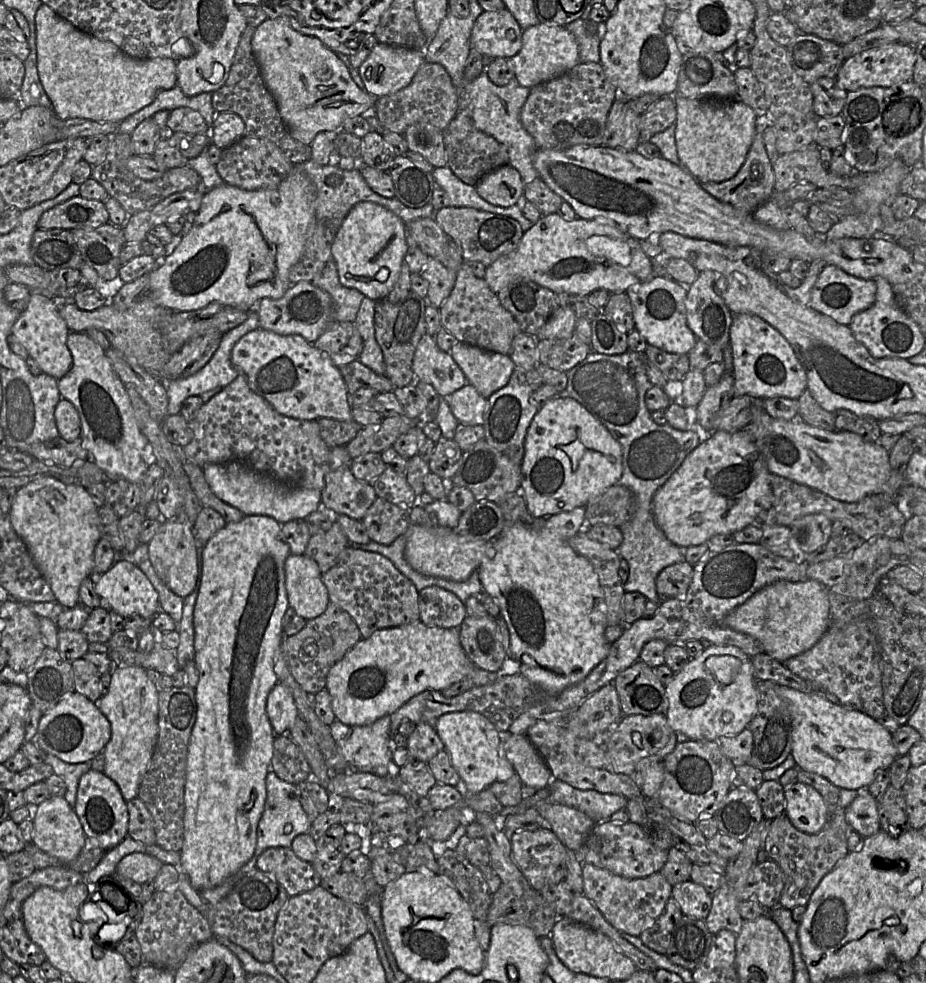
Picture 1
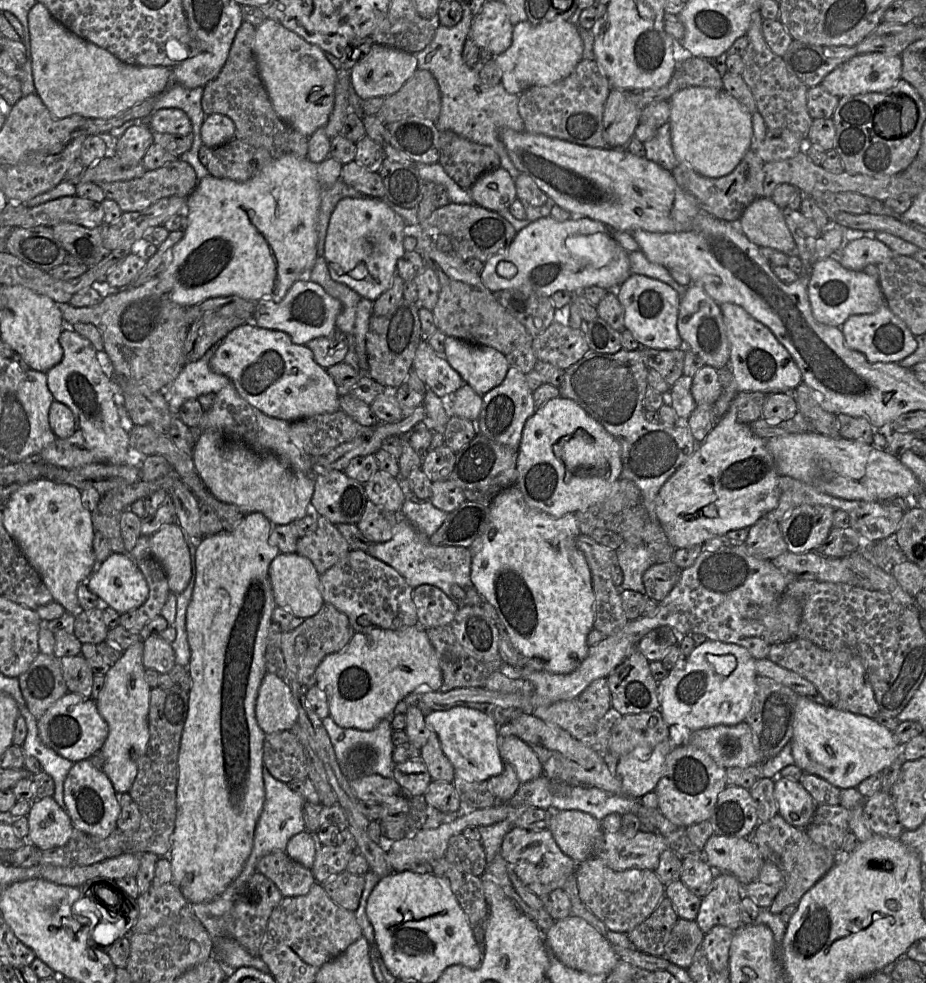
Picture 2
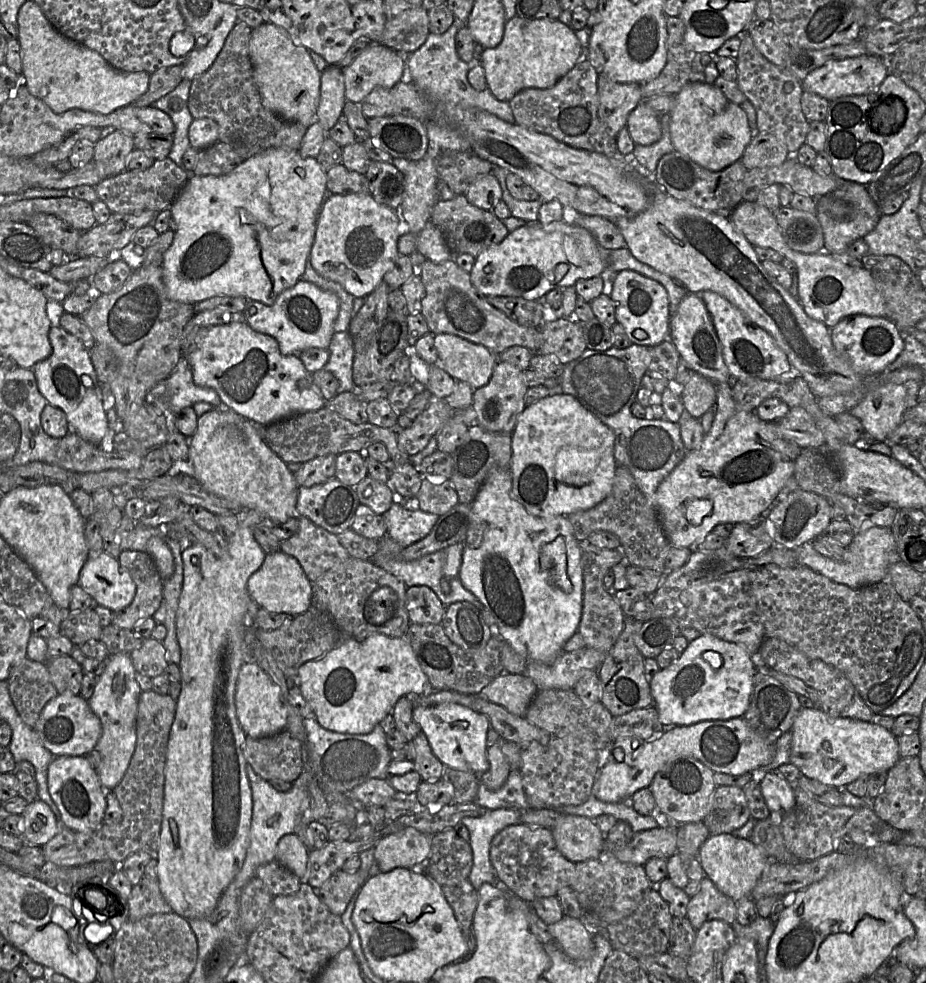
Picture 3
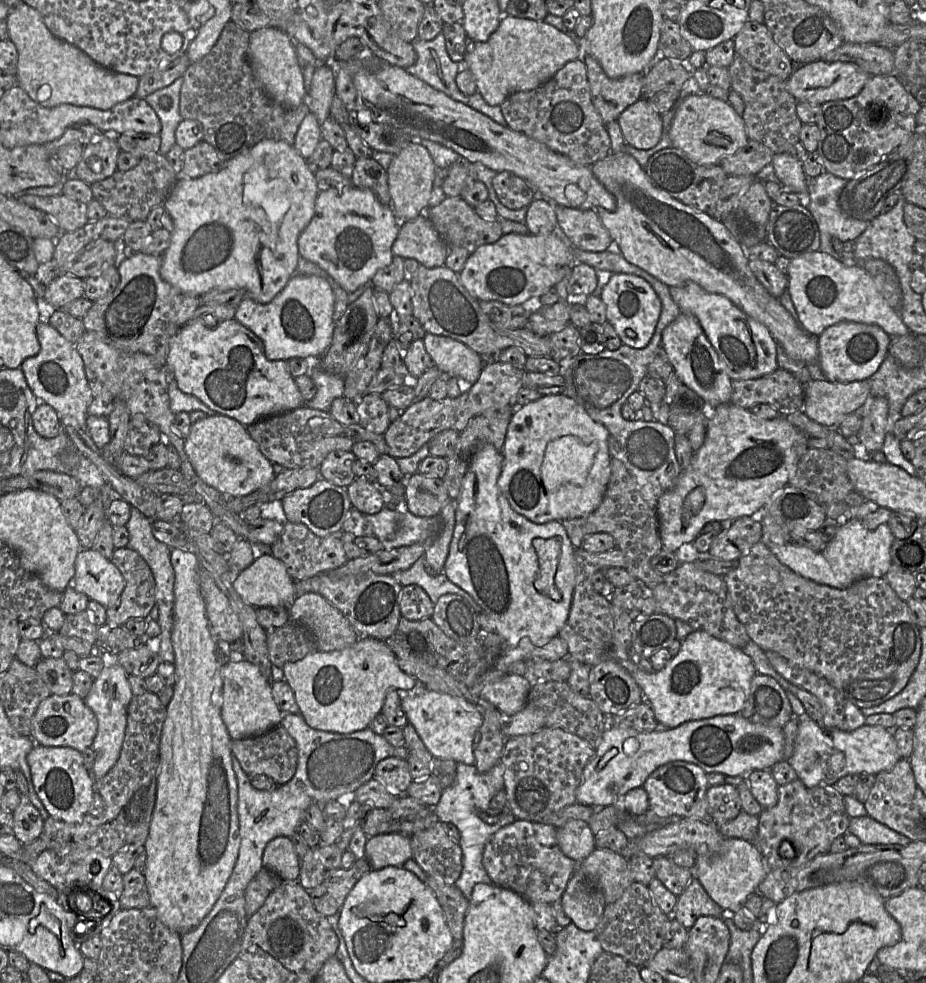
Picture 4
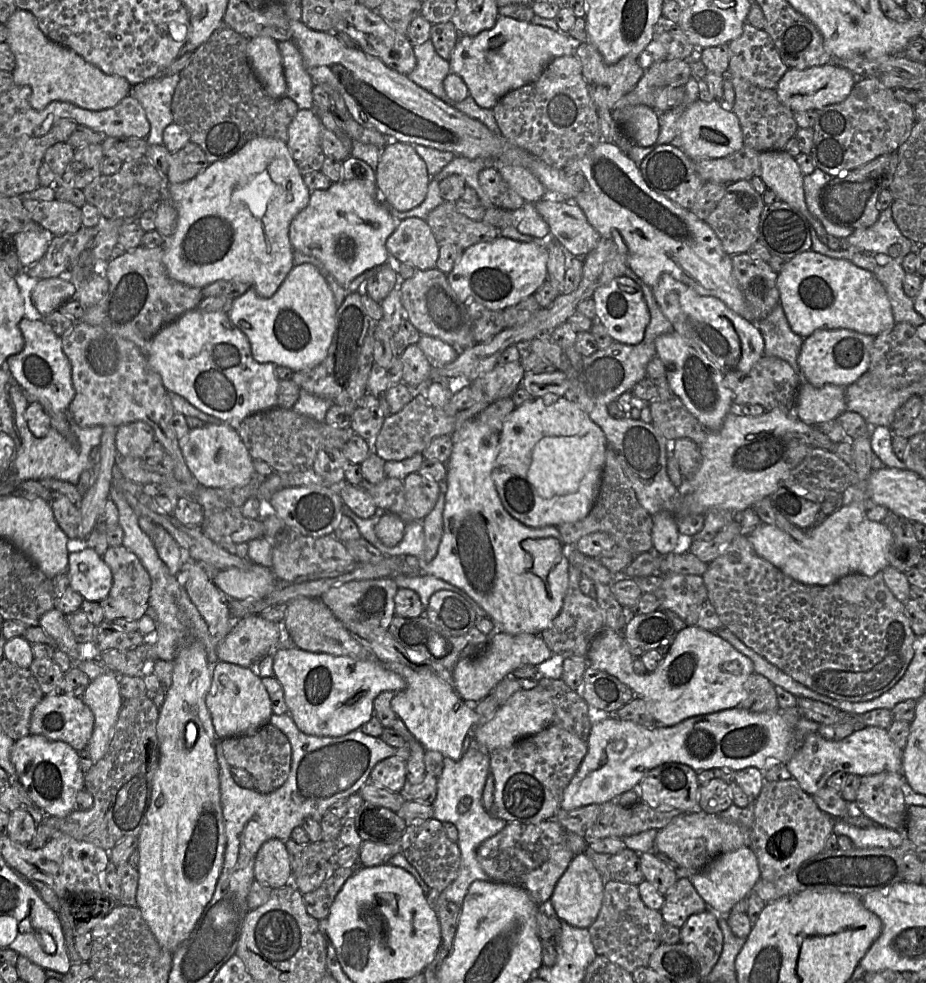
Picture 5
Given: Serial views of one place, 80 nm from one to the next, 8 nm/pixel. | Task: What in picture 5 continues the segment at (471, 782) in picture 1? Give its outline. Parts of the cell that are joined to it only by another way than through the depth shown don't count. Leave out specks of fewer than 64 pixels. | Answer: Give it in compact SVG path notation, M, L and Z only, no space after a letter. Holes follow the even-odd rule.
M378 662L406 681L406 688L395 692L391 708L411 734L426 750L459 760L466 749L474 744L473 730L480 725L480 717L474 710L478 702L463 701L453 685L431 672L416 671L399 663Z

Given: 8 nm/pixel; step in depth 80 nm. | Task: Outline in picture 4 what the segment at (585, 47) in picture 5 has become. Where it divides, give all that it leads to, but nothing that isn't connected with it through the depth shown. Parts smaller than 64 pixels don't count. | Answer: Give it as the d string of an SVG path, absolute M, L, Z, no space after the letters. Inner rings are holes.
M584 55L583 62L586 66L592 102L605 124L617 121L628 106L641 98L644 73L612 79L592 55Z

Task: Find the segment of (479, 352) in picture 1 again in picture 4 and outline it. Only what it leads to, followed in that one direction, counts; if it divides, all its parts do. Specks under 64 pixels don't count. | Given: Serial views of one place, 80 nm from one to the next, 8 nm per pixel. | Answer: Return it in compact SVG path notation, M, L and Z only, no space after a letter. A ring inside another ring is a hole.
M426 333L425 349L446 377L460 377L472 385L479 379L486 358L450 337Z

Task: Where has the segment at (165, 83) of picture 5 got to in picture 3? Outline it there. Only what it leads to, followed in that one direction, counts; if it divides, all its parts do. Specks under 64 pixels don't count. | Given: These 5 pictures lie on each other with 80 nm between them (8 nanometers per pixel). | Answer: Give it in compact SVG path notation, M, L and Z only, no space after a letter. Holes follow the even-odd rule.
M183 79L171 92L152 104L166 112L174 123L173 145L168 158L180 166L185 151L190 147L188 131L194 119L188 108L190 87L191 81Z

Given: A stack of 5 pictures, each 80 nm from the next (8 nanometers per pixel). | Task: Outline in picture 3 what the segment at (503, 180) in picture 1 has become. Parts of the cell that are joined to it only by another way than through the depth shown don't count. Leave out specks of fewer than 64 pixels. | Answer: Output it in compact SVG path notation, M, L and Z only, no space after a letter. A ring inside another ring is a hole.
M487 173L477 177L462 195L470 204L491 211L502 201L502 188L498 179L493 174Z

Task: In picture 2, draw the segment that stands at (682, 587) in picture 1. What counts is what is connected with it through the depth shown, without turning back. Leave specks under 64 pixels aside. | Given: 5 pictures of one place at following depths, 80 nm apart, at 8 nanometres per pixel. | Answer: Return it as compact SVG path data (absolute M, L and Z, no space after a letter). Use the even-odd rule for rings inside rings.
M673 562L652 565L643 574L645 595L657 602L662 601L678 582L681 571Z

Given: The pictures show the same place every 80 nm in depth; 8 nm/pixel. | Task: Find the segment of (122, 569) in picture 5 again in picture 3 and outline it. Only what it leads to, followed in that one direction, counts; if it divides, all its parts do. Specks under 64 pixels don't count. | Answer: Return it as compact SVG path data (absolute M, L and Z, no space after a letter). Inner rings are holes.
M123 550L118 561L131 575L136 593L124 610L113 612L111 625L132 631L134 626L152 617L163 599L163 579L153 558L145 552Z

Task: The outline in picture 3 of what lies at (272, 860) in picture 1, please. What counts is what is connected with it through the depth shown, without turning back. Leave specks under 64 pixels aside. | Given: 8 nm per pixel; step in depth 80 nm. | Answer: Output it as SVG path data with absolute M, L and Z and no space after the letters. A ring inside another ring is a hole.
M276 860L260 865L256 877L262 880L268 891L275 897L298 892L302 881Z

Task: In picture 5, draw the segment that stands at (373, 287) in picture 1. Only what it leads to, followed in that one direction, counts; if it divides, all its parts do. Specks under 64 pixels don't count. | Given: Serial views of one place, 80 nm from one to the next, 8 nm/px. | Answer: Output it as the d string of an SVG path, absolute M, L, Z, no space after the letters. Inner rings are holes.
M342 180L327 189L311 192L308 205L290 223L289 238L294 249L320 260L347 287L359 275L389 260L386 241L397 225L377 192L358 181Z

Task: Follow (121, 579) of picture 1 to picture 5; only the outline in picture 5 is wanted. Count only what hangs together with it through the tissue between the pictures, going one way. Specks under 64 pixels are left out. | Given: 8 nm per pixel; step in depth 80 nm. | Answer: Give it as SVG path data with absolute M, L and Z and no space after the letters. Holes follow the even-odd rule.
M89 548L69 553L65 574L69 581L68 587L91 602L102 602L108 596L113 583L109 566Z

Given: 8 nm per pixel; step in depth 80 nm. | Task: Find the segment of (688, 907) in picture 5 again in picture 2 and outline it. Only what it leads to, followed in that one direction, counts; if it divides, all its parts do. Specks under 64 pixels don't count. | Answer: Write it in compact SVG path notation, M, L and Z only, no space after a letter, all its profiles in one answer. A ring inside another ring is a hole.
M717 873L709 891L702 897L696 923L706 934L716 925L737 931L741 926L740 902L743 885L730 873Z

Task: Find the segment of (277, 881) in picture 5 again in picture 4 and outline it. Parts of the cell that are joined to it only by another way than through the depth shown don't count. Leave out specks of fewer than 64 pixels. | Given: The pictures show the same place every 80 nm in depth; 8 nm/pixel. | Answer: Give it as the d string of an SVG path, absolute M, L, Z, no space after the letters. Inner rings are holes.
M277 837L266 845L262 865L280 877L283 882L298 881L301 860L288 837Z

